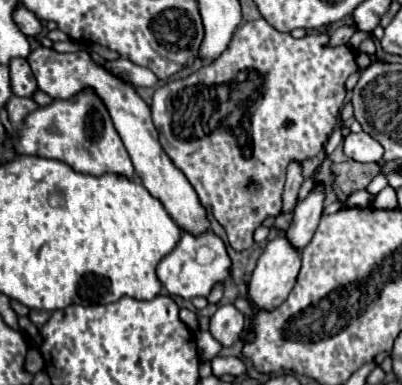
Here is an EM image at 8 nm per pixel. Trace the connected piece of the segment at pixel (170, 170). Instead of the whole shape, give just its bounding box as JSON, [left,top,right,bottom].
[27,46,209,234]

